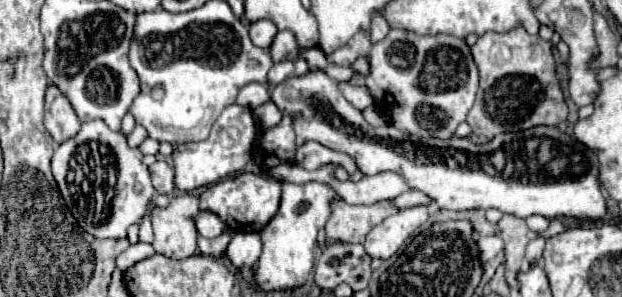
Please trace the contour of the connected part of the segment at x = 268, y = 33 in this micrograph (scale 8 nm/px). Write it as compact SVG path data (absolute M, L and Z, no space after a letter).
M266 19L264 21L254 21L250 25L250 39L254 41L254 45L258 45L262 49L270 47L276 33L278 33L276 25L272 21L266 21Z

